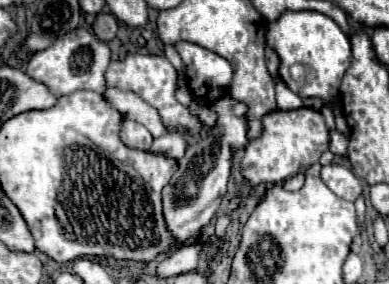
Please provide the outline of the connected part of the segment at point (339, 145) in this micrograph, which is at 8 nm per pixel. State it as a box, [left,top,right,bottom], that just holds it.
[331,131,349,155]

